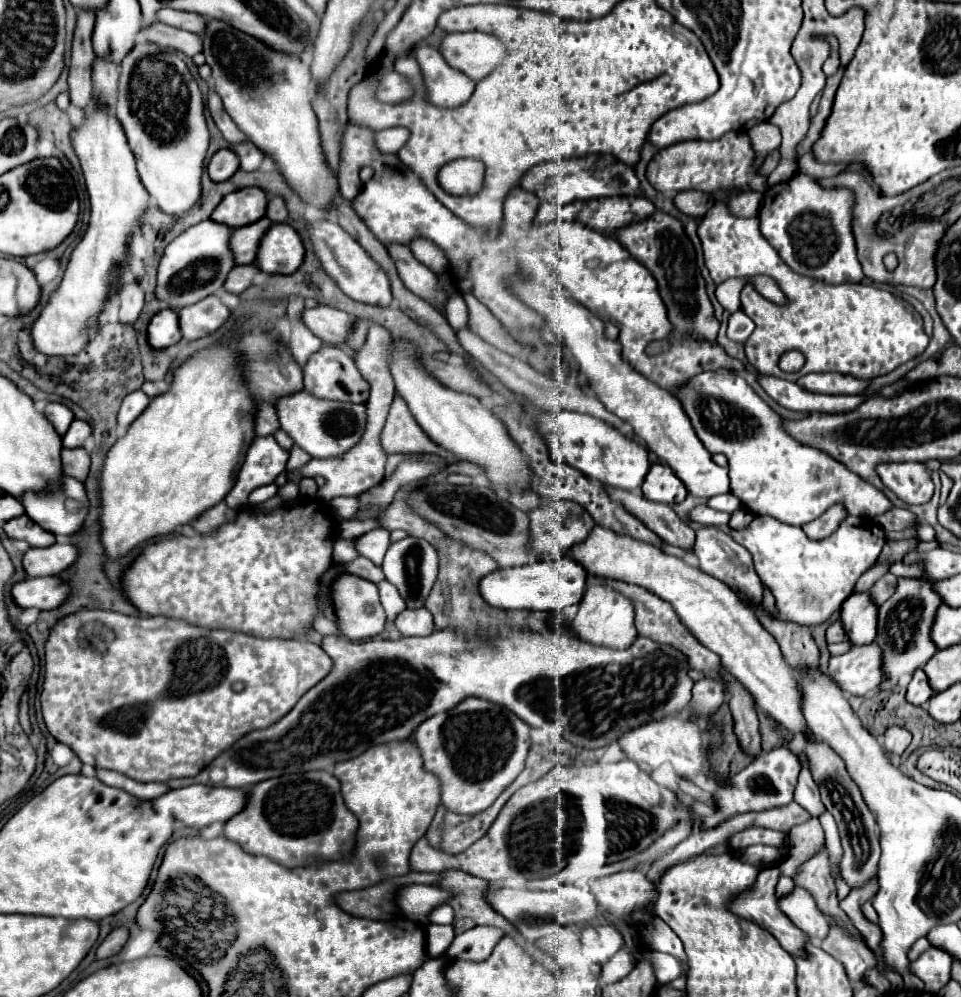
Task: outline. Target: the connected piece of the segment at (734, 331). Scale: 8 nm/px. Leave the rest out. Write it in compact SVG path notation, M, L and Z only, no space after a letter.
M742 309L730 315L730 321L728 321L728 337L730 339L746 341L746 337L750 337L752 331L754 331L754 323Z

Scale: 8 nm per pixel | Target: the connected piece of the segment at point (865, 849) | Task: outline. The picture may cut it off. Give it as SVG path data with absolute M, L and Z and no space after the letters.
M806 741L804 753L808 757L812 777L822 793L822 803L834 815L838 829L840 829L840 839L842 839L842 847L844 847L844 857L840 863L842 877L850 889L862 887L864 883L876 879L876 867L878 867L878 859L880 859L880 839L876 835L876 819L874 819L872 811L868 811L868 805L864 803L860 789L848 775L846 763L844 763L844 759L840 759L840 755L836 755L822 741L818 741L818 743Z

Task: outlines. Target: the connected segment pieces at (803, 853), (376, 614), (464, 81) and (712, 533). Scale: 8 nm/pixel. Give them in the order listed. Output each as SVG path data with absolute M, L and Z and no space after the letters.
M810 819L800 827L792 827L788 833L788 839L792 843L790 857L784 859L784 863L778 867L782 875L794 879L796 871L800 869L800 863L808 859L808 855L816 855L820 847L824 847L824 831L818 823L818 819Z
M342 573L332 583L332 603L334 603L338 631L346 639L350 639L350 641L370 639L384 629L386 615L384 615L384 609L380 607L380 599L378 599L378 591L376 591L374 583L370 583L366 579L358 579L356 575Z
M420 43L414 51L414 57L424 73L428 95L434 105L458 107L472 95L476 83L464 73L452 69L436 47Z
M702 527L700 531L696 531L696 543L694 543L692 551L700 561L700 571L704 571L706 575L712 575L714 579L720 579L732 591L746 597L750 607L762 605L764 587L762 587L762 583L752 567L752 555L748 555L748 551L744 547L740 547L734 539L730 539L728 533L716 529L716 527Z

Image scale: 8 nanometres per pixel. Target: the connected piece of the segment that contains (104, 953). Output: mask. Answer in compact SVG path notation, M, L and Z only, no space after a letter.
M116 927L116 929L98 945L98 949L96 949L96 959L106 959L106 957L116 955L116 953L124 947L126 939L128 939L128 929Z

